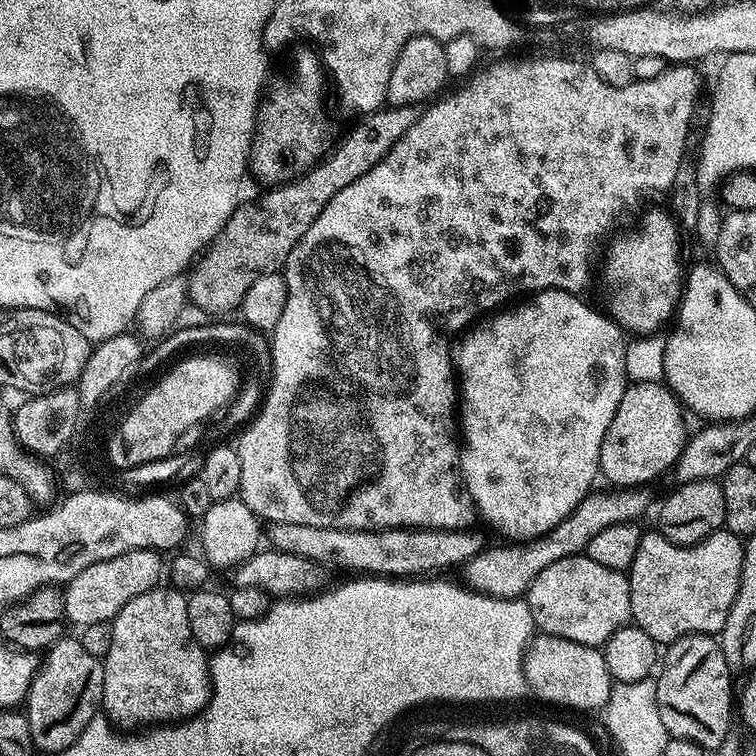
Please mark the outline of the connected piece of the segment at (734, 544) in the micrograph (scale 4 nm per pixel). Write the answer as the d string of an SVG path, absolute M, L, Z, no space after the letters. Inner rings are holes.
M659 530L645 531L640 538L638 554L634 554L632 567L626 573L630 586L631 619L635 627L646 630L646 634L650 634L650 638L654 638L660 646L673 644L678 638L699 632L719 634L726 626L730 606L734 606L734 598L738 594L743 557L741 537L727 530L690 545L670 542Z

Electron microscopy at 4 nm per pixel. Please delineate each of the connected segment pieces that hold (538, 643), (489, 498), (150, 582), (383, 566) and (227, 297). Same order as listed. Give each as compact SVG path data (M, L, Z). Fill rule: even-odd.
M537 635L529 645L524 672L533 675L534 688L552 700L569 700L569 709L603 709L614 685L603 651L591 644L575 644L566 638Z
M545 288L544 291L537 292L531 298L525 299L528 301L518 305L517 308L508 306L481 319L475 327L463 333L459 341L461 342L460 349L457 347L454 352L454 364L458 369L458 396L460 399L458 420L462 425L460 470L464 473L464 484L468 487L472 501L476 503L477 513L483 519L485 516L496 527L508 534L507 539L512 542L527 542L533 540L535 536L541 536L554 530L554 526L558 526L558 522L567 518L587 498L589 492L593 491L595 484L592 483L595 482L596 476L598 480L601 475L602 438L606 438L606 430L610 430L610 422L614 422L614 410L618 410L618 402L622 402L622 394L630 383L626 372L625 333L611 315L604 313L603 316L598 309L591 308L586 301L580 299L584 298L574 292Z
M135 548L121 556L115 556L102 562L94 562L89 568L82 570L82 574L78 574L73 580L69 580L63 589L64 620L67 623L76 624L77 629L94 626L94 622L110 622L120 613L122 606L126 606L126 602L130 602L130 598L138 598L138 594L146 594L150 589L161 583L162 564L160 568L160 556L159 551L151 548Z
M278 522L267 529L266 536L272 539L271 547L286 554L297 555L316 564L333 564L345 568L348 574L367 574L372 578L424 578L429 574L440 574L443 568L467 565L469 560L486 548L484 536L470 528L323 528L322 526L302 526L298 522Z
M393 104L369 112L361 119L364 121L354 125L345 134L344 141L336 149L333 147L319 164L311 165L295 180L273 187L265 196L249 204L241 203L224 223L224 229L204 249L195 263L196 270L187 275L189 301L204 312L235 313L242 298L246 298L246 290L254 286L254 278L283 269L290 250L298 246L302 234L310 230L314 218L322 214L330 198L334 198L338 190L346 190L350 182L362 178L366 170L386 158L402 134L414 126L417 115L418 108L414 104Z

